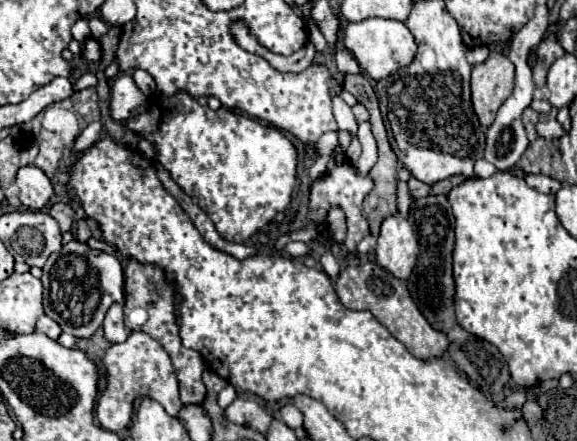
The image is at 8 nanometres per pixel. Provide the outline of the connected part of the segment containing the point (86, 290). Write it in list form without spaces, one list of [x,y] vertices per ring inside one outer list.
[[[71,240],[59,252],[51,254],[43,266],[43,306],[45,314],[59,322],[63,332],[75,338],[91,338],[103,326],[111,304],[123,304],[125,276],[121,260],[113,254],[91,250],[87,244]]]

